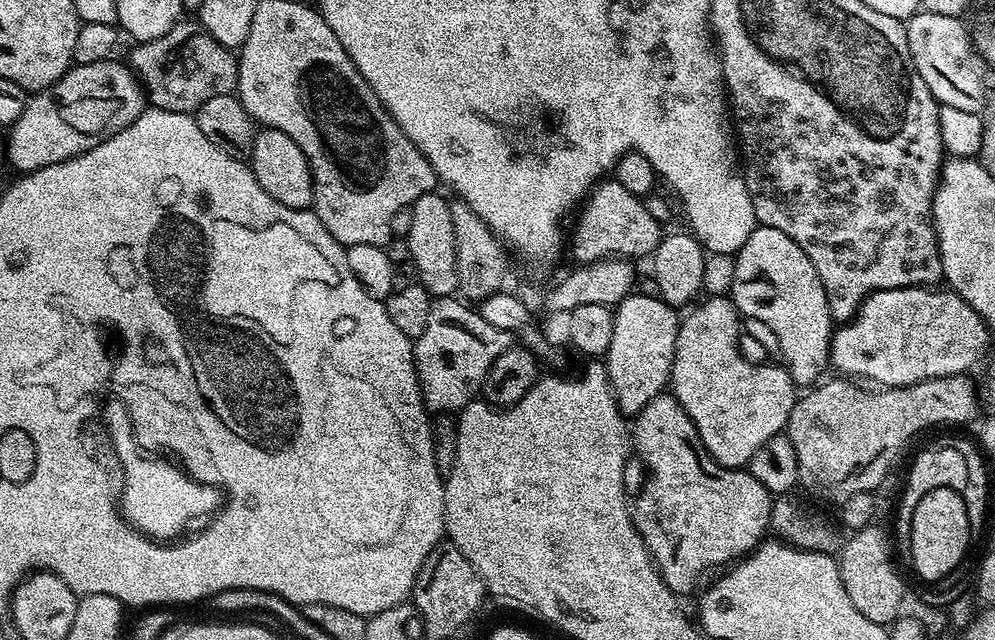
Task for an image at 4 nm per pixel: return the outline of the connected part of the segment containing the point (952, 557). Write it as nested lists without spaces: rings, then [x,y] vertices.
[[[949,488],[927,492],[918,502],[910,526],[909,553],[913,570],[924,580],[944,580],[963,562],[972,543],[966,504],[961,493]]]

